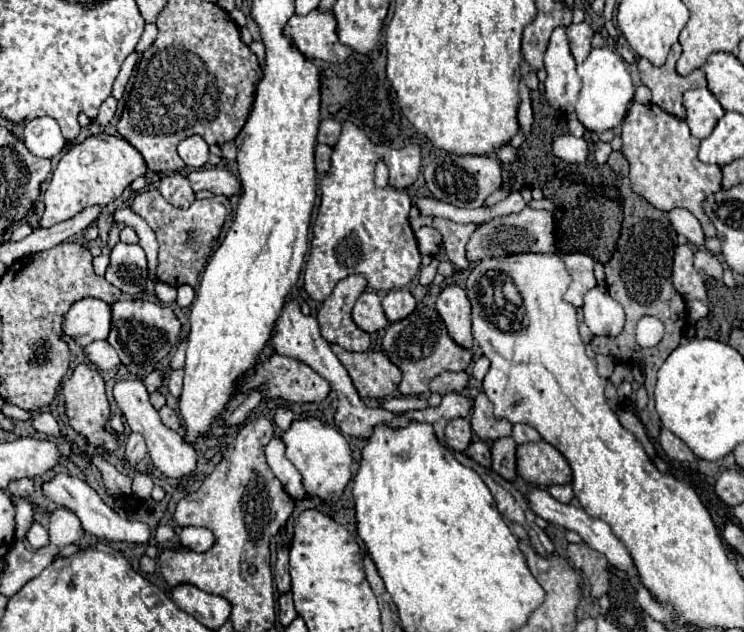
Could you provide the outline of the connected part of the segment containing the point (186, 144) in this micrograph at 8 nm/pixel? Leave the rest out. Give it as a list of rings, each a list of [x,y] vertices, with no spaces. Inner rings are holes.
[[[200,135],[186,137],[178,143],[178,155],[190,169],[200,169],[208,161],[208,145]]]

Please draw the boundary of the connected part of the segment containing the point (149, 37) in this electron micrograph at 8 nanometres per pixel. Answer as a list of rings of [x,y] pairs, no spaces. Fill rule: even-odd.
[[[154,23],[146,25],[146,29],[144,29],[144,33],[142,33],[142,37],[140,37],[138,45],[136,45],[136,53],[144,53],[144,51],[156,41],[156,35],[158,35],[156,25],[154,25]]]

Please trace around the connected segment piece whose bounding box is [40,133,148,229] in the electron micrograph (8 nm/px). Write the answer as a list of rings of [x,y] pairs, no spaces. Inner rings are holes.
[[[92,135],[88,139],[84,139],[82,143],[70,147],[66,153],[62,153],[50,185],[44,193],[44,205],[46,211],[40,219],[40,227],[52,227],[58,225],[66,219],[76,217],[78,213],[82,213],[84,209],[92,207],[92,205],[100,205],[106,207],[110,203],[116,201],[116,197],[122,195],[122,191],[136,179],[146,175],[148,167],[146,161],[142,159],[142,155],[122,137],[114,137],[114,135]]]

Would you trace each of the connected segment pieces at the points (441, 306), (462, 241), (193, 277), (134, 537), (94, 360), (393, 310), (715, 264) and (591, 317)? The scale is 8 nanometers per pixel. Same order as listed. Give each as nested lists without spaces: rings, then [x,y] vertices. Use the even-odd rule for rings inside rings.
[[[446,285],[436,299],[436,311],[442,317],[450,337],[462,347],[472,347],[470,301],[466,291],[458,285]]]
[[[419,215],[416,218],[411,218],[410,226],[414,232],[421,227],[428,225],[434,227],[442,233],[444,239],[444,249],[448,259],[458,267],[458,269],[468,269],[468,259],[466,259],[466,243],[470,239],[470,235],[474,233],[474,229],[478,225],[468,223],[468,225],[460,225],[448,219],[436,219],[436,217],[426,217],[426,215]]]
[[[156,189],[148,193],[138,191],[132,203],[132,211],[140,215],[156,233],[156,239],[160,243],[156,277],[158,281],[168,283],[172,287],[198,285],[198,277],[212,255],[212,245],[218,239],[224,221],[232,213],[228,197],[210,197],[204,201],[194,201],[188,209],[178,209],[178,207],[172,207]]]
[[[60,473],[56,475],[50,483],[44,485],[44,495],[48,499],[52,499],[54,503],[70,509],[76,513],[76,517],[80,519],[82,523],[82,529],[100,537],[100,539],[108,539],[108,541],[128,541],[128,543],[136,543],[136,545],[148,545],[152,533],[150,533],[150,527],[142,521],[136,521],[136,519],[130,519],[130,517],[122,517],[118,515],[114,509],[110,509],[100,497],[98,493],[88,487],[82,479],[78,477],[70,477],[66,473]]]
[[[92,341],[90,345],[84,347],[84,357],[86,357],[86,363],[96,367],[98,371],[112,371],[120,365],[118,355],[108,345],[108,341]]]
[[[396,289],[382,299],[382,307],[384,307],[386,319],[394,323],[408,317],[416,309],[416,301],[408,289]]]
[[[706,249],[696,251],[694,267],[696,267],[700,273],[708,275],[708,277],[722,279],[722,265],[720,265],[718,257],[716,257],[716,255],[712,255],[712,253],[710,253],[710,251],[706,251]]]
[[[594,287],[584,295],[584,323],[594,335],[614,337],[624,327],[624,311],[606,289]]]

